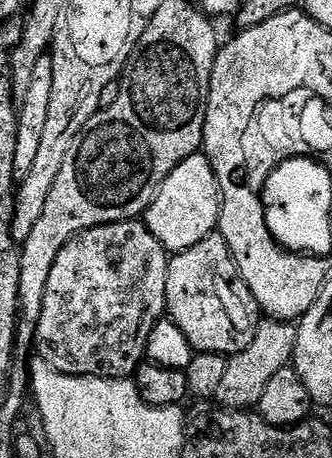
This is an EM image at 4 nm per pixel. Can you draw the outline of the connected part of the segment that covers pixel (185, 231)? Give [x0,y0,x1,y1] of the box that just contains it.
[142,154,220,255]

